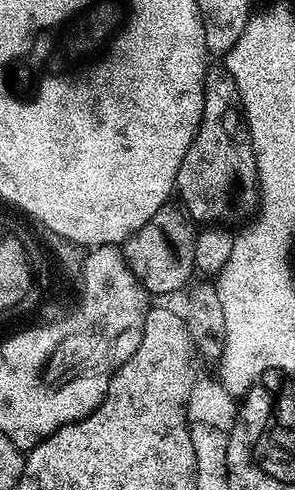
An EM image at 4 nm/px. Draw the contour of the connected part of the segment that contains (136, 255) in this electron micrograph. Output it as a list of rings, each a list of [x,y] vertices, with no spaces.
[[[165,204],[148,222],[122,243],[123,259],[148,295],[171,294],[192,281],[196,231],[178,205]]]

